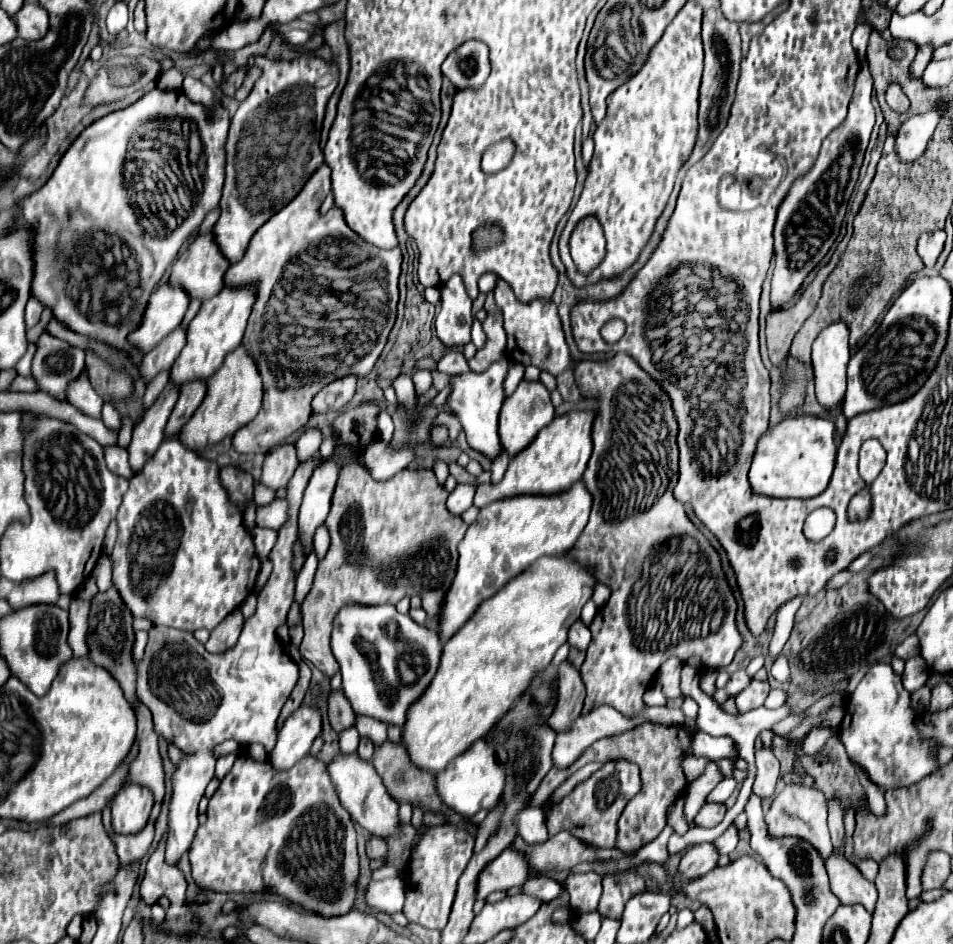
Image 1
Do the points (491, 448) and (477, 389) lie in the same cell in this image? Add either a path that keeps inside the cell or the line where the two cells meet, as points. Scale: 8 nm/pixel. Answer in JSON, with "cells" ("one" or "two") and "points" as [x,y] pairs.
{"cells":"one","points":[[473,418]]}

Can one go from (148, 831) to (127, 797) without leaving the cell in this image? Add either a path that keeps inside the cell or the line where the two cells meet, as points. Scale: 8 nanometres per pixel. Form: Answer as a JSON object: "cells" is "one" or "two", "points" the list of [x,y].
{"cells":"two","points":[[110,804],[111,829],[113,830],[113,833],[122,835],[136,834],[143,830],[148,823]]}

